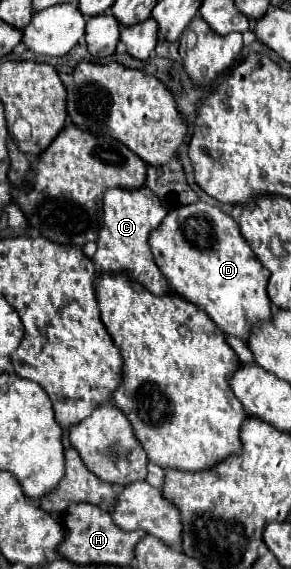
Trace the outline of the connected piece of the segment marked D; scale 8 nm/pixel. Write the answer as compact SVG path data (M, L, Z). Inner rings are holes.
M203 201L183 205L181 209L171 209L161 221L161 225L149 233L149 247L157 267L165 273L169 285L187 301L203 309L223 333L247 339L253 323L271 319L271 301L267 297L269 271L257 261L253 249L249 249L249 243L245 243L245 239L241 237L237 221L223 213L221 209L207 205Z

